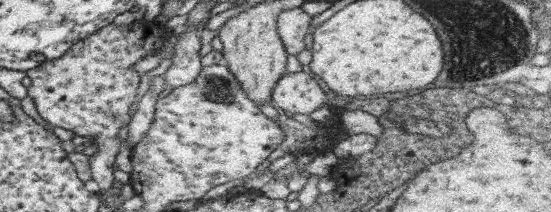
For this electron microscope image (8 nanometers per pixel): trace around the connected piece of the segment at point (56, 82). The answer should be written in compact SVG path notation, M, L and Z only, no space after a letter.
M146 16L128 25L111 23L73 44L59 58L39 62L25 72L30 80L27 95L41 118L53 128L94 137L92 143L97 148L88 161L90 177L99 186L98 195L112 189L113 159L122 141L115 135L130 121L129 106L136 102L139 75L131 66L145 56L156 54L171 39L164 25Z

